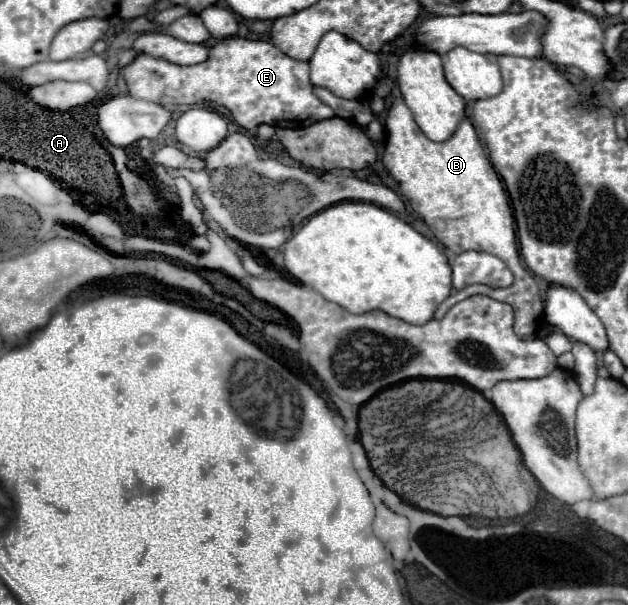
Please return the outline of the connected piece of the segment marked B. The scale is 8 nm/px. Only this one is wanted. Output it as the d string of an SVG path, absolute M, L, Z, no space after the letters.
M395 99L393 107L387 113L385 129L387 129L387 139L381 157L383 165L387 173L399 183L399 191L409 201L411 209L423 219L423 223L433 231L433 235L457 255L463 251L485 251L503 259L515 277L515 283L503 289L493 289L487 285L463 287L461 291L449 295L439 305L439 309L435 311L435 319L443 319L443 315L455 303L481 293L511 303L515 309L515 335L521 339L533 337L543 323L541 289L535 277L521 263L515 245L515 221L513 221L509 197L503 189L499 175L491 167L491 161L485 155L485 149L481 147L469 119L465 119L459 125L459 129L451 139L443 143L435 143L419 131L403 99Z

